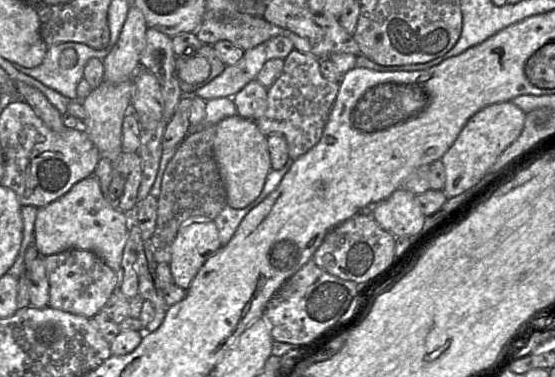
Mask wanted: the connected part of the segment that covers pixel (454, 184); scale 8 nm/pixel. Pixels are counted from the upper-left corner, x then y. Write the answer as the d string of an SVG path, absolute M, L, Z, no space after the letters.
M503 101L483 107L467 120L454 143L440 159L445 171L442 191L447 198L470 189L484 177L502 151L520 135L525 115L512 101Z

